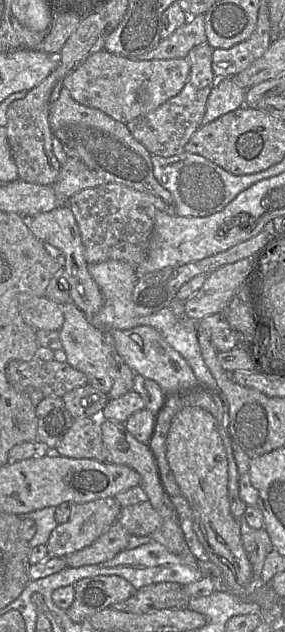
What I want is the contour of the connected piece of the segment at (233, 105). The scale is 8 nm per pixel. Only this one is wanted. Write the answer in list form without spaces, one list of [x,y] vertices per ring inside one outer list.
[[[232,78],[217,79],[206,102],[202,126],[245,106],[246,91],[236,85]]]

